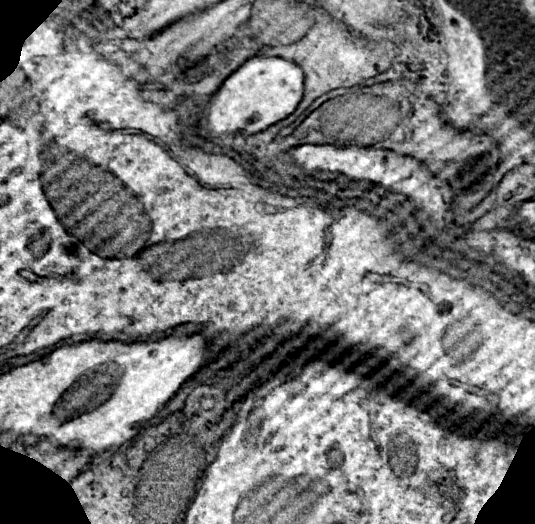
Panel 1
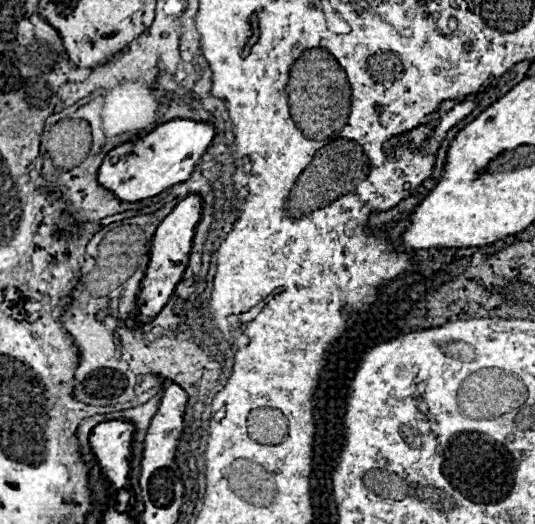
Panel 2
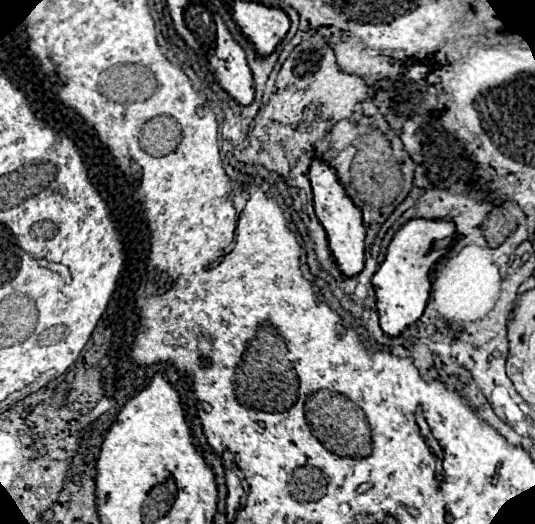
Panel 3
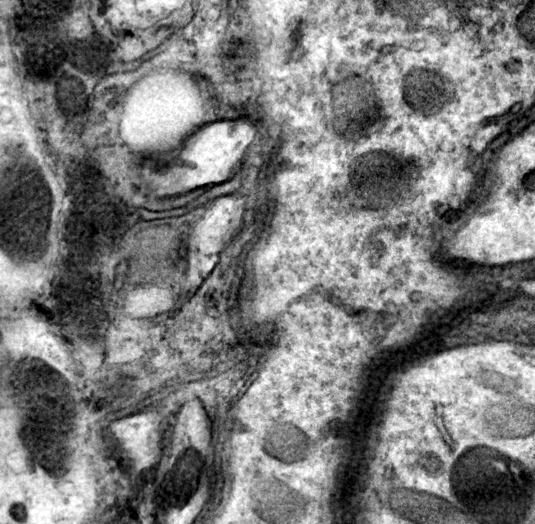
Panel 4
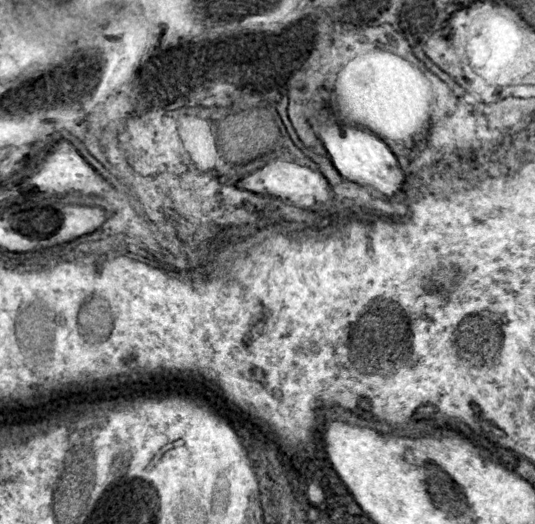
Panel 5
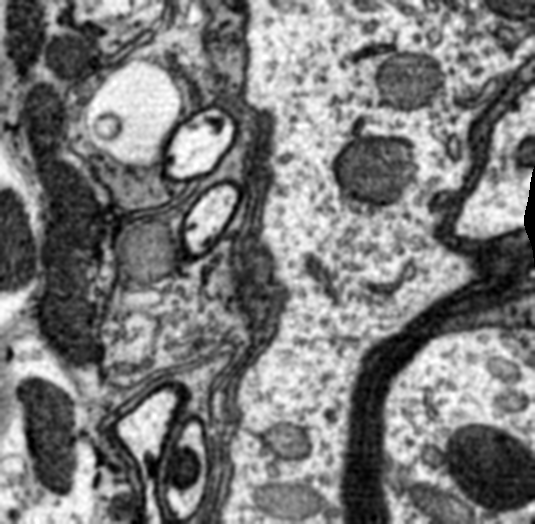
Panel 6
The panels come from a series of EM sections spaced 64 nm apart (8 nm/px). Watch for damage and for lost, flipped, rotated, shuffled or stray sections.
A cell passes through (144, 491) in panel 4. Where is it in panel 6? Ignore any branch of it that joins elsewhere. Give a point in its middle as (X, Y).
(144, 431)

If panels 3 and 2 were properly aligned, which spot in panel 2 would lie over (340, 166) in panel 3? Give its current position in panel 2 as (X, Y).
(145, 279)

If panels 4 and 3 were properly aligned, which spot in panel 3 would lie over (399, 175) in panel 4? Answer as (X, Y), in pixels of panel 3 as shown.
(254, 404)

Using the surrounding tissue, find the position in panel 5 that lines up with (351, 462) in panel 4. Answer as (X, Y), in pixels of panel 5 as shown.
(100, 382)

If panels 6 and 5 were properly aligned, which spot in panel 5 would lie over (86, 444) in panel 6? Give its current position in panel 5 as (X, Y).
(43, 130)

